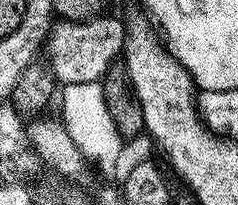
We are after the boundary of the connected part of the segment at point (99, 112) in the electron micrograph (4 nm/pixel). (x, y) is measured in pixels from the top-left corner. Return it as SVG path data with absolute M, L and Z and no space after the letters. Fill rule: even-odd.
M71 82L64 84L59 91L61 101L61 122L66 125L66 132L72 137L77 149L81 150L84 160L93 161L107 181L116 180L120 176L119 161L125 146L122 136L105 106L102 82Z

